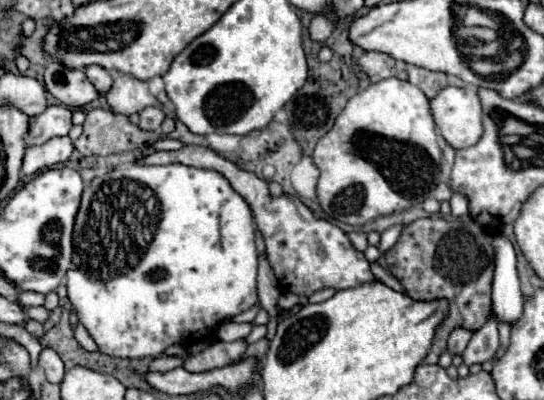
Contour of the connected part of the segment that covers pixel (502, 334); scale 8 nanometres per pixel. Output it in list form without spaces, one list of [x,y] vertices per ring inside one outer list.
[[[504,322],[498,323],[500,347],[494,356],[495,360],[500,358],[505,353],[507,347],[509,346],[510,330],[511,330],[511,327],[507,323],[504,323]]]

